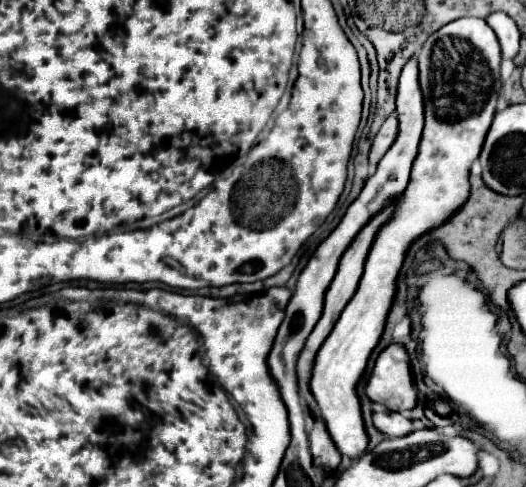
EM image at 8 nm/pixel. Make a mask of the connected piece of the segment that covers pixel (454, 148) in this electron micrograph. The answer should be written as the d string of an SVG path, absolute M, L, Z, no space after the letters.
M463 17L443 25L423 43L417 61L425 103L425 127L409 185L399 197L391 219L377 231L365 261L361 283L353 299L343 309L331 335L321 345L309 383L329 437L339 453L351 459L359 459L369 447L369 435L365 431L355 387L367 367L371 351L383 335L405 255L413 241L445 225L467 203L467 197L471 195L469 169L479 157L481 145L491 127L497 89L501 87L499 43L493 29L483 19Z

